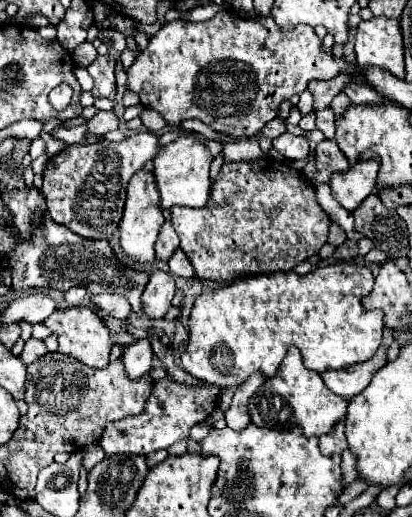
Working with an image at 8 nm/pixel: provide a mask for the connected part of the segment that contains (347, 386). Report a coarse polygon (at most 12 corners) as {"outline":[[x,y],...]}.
{"outline":[[382,343],[370,361],[320,377],[332,393],[352,399],[386,363]]}

